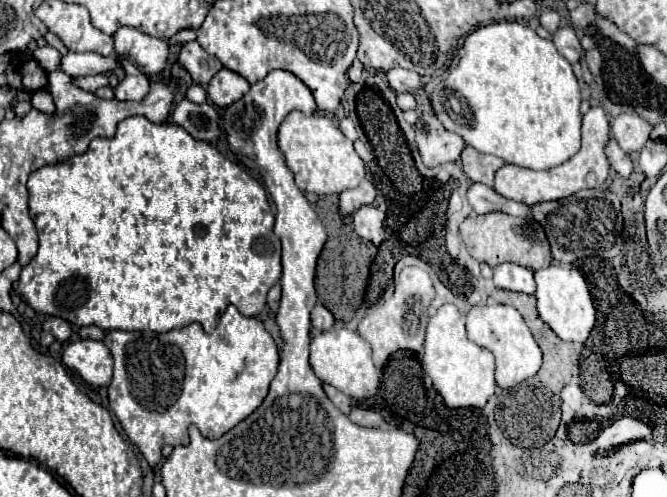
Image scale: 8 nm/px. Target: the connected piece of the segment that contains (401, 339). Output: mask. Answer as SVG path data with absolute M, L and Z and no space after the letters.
M408 255L402 257L394 267L394 293L390 299L382 299L376 305L370 307L368 315L360 321L358 333L362 339L366 339L372 345L374 353L374 365L382 369L388 361L388 357L394 351L408 349L414 353L422 351L424 343L424 331L428 325L428 305L434 299L434 287L430 281L430 275L424 269L424 263L420 263L416 257Z

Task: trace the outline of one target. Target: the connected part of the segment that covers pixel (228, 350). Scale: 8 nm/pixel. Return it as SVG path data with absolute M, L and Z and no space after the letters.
M228 305L212 333L206 333L200 323L190 323L166 333L106 331L104 343L114 355L114 375L108 385L108 407L150 467L160 461L160 449L164 443L172 447L188 443L190 423L196 423L204 437L218 439L254 413L268 395L270 381L276 377L280 363L278 347L272 335L264 329L264 323L256 317L242 315L234 305Z

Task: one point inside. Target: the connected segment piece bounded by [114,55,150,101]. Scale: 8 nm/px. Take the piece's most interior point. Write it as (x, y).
(135, 86)

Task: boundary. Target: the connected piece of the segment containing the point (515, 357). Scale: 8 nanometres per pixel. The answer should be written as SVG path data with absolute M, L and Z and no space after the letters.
M476 305L468 313L466 321L468 339L478 343L480 347L488 349L496 359L496 385L502 389L510 389L524 379L538 373L542 363L542 351L534 341L528 325L524 323L522 315L508 305Z

